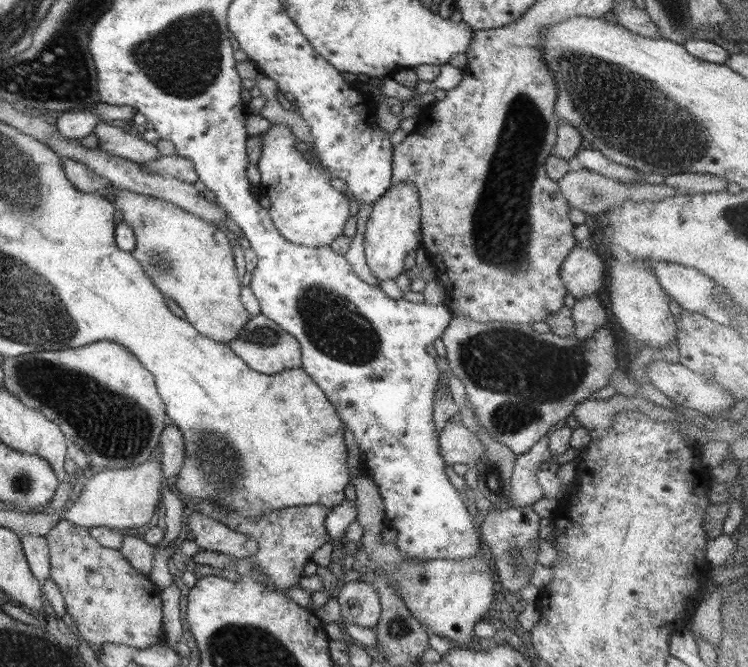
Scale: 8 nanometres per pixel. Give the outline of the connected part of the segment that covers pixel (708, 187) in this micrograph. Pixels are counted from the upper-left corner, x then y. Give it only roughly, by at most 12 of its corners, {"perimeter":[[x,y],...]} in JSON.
{"perimeter":[[673,174],[663,183],[692,195],[732,189],[713,174]]}

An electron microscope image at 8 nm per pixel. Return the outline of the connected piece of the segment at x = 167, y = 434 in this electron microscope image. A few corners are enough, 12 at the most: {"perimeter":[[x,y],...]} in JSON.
{"perimeter":[[172,422],[159,438],[162,474],[176,478],[184,462],[184,441]]}

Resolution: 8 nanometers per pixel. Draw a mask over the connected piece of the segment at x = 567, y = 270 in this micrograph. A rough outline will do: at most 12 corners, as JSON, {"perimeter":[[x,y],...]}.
{"perimeter":[[577,244],[560,277],[577,301],[598,294],[605,264],[596,251]]}

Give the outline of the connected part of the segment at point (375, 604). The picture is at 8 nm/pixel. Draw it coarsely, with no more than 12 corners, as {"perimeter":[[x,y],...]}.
{"perimeter":[[365,578],[338,594],[342,622],[376,627],[379,594]]}

